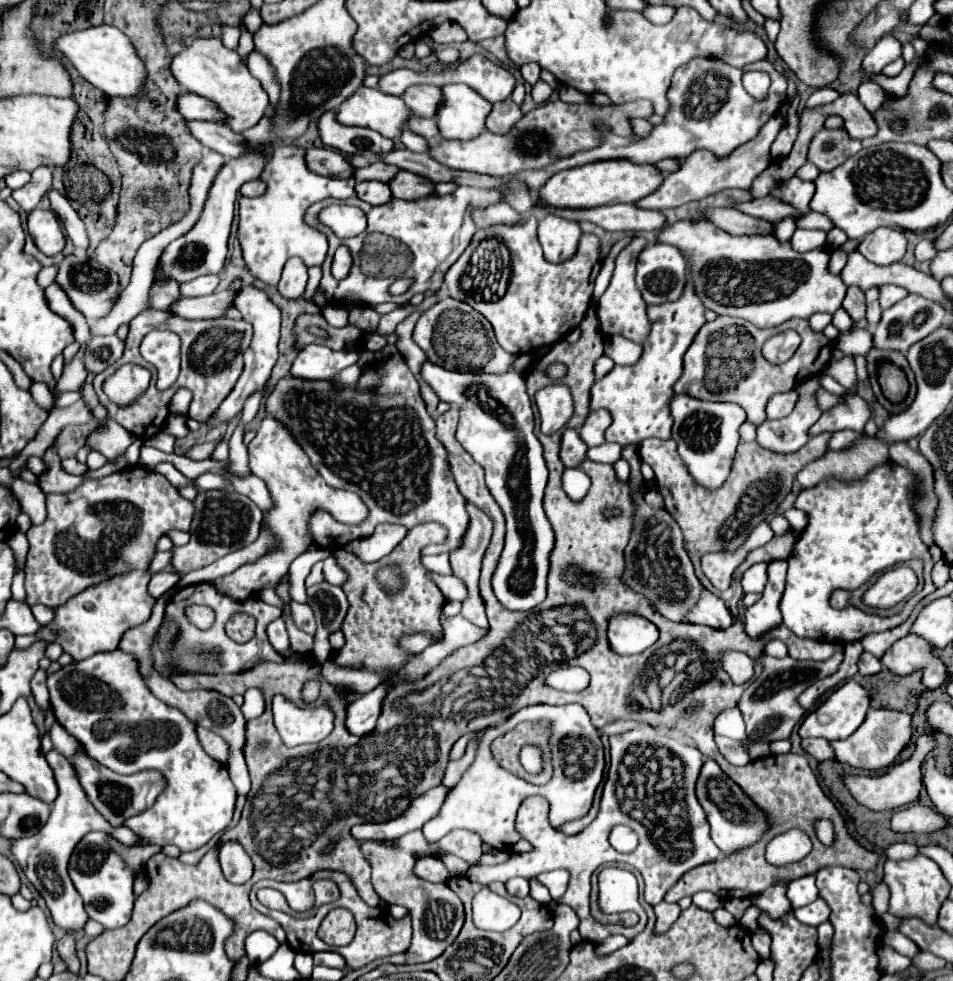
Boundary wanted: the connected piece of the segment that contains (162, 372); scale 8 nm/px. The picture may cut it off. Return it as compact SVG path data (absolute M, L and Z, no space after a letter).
M151 331L141 341L141 355L157 369L157 387L171 387L179 375L179 337L171 331Z

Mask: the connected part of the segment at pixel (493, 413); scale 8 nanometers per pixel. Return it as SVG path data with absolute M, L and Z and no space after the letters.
M431 361L421 365L421 379L441 401L457 405L461 411L457 441L485 469L485 481L507 519L505 547L491 579L499 603L511 611L527 611L545 599L549 553L553 549L553 529L543 513L543 489L547 467L543 447L533 435L533 411L525 391L523 373L457 373Z

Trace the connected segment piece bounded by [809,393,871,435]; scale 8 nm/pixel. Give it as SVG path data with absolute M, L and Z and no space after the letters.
M857 393L843 395L843 401L835 407L827 409L819 421L811 427L811 435L819 435L823 431L841 431L841 429L853 429L863 431L867 419L871 417L871 409L867 401L863 401Z

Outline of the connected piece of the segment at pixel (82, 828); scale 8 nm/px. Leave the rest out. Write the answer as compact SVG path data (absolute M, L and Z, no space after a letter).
M55 749L51 753L47 753L47 763L55 773L55 781L59 787L59 795L51 805L51 815L47 819L47 823L43 825L43 829L35 835L35 837L27 837L27 839L17 839L11 845L11 851L15 855L15 859L19 861L25 877L35 885L35 889L39 891L39 895L45 899L47 909L51 913L51 919L57 927L65 929L67 933L77 933L81 929L85 929L85 923L89 921L89 915L85 913L83 907L83 899L79 897L79 893L75 891L69 875L67 875L67 861L73 853L73 847L79 843L79 839L83 835L87 835L89 831L107 831L109 835L113 835L115 839L119 839L125 845L134 845L138 841L138 837L127 827L111 827L91 805L91 801L87 799L87 795L83 793L75 769L71 767L69 759L63 757L61 753L57 753Z

